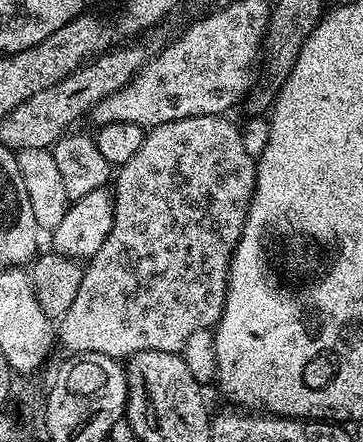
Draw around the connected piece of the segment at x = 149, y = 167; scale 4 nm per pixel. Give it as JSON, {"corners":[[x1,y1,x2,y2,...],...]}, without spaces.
{"corners":[[229,115,221,116,193,116,192,118,180,118,172,122,157,124,149,129,135,156,128,158,128,162,117,169,112,180,112,195,114,198,114,224,111,227,108,238,104,238,104,246,96,250,96,254,90,257,85,265,80,288,72,306,62,318,56,328,56,340,67,349,67,353,91,352,92,354,104,354,112,359,122,362,131,356,140,354,144,350,158,350,164,352,181,353,182,347,201,328,213,329,218,319,222,317,224,302,226,301,226,287,230,277,230,259,234,253,234,247,238,245,238,239,242,233,242,227,246,221,246,211,250,205,250,199,254,193,254,166,255,157,250,156,246,144,242,141,242,132,230,121]]}

